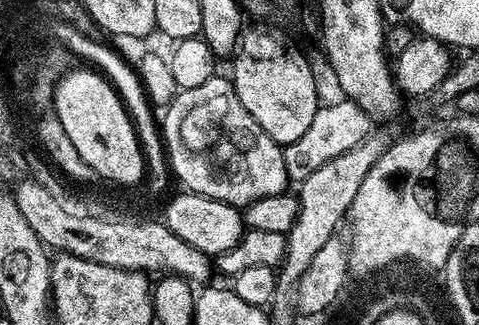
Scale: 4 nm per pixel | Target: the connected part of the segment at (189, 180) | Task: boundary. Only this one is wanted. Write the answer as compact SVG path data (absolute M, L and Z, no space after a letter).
M216 75L209 83L201 83L201 87L180 89L170 103L162 110L161 137L165 142L166 156L170 168L175 169L186 190L215 200L221 200L236 207L246 207L257 199L265 199L269 195L277 195L288 188L289 178L286 173L284 146L279 145L241 107L241 99L237 99L235 82L230 76Z

